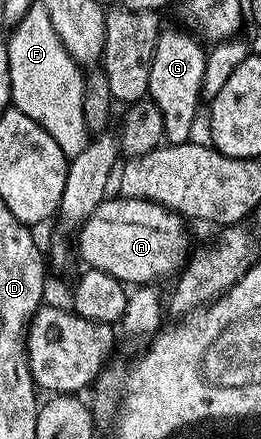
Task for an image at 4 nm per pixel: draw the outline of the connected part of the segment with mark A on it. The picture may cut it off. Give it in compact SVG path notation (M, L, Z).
M112 196L102 201L77 230L84 266L105 271L131 287L151 285L158 277L174 278L192 252L188 222L180 214L140 197Z

